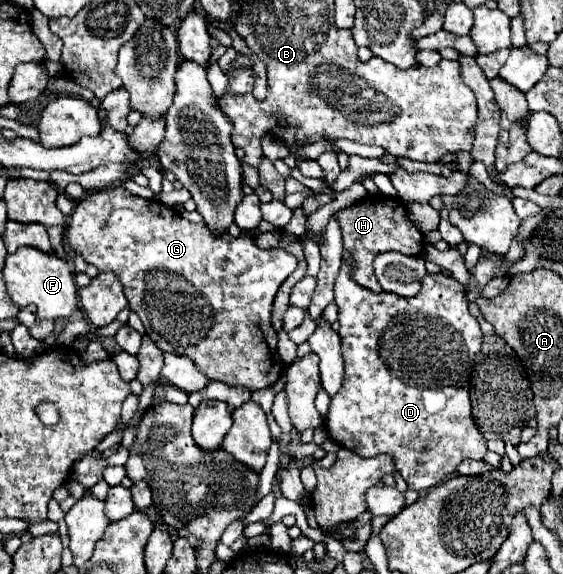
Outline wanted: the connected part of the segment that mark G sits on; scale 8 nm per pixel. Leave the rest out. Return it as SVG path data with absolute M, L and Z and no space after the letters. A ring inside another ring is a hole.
M116 186L102 188L100 192L90 192L84 198L80 198L76 208L74 208L74 212L72 212L72 216L70 216L66 238L68 238L68 244L72 246L72 250L76 254L80 254L86 260L86 264L96 266L100 272L114 272L120 278L120 284L124 288L124 294L126 294L130 310L140 316L140 320L144 322L146 334L150 336L150 340L162 352L174 352L174 354L190 356L194 360L194 364L198 366L198 370L202 374L206 374L210 380L220 380L220 382L226 382L226 384L240 384L240 386L246 386L252 392L268 388L268 386L272 386L280 378L284 362L276 354L276 342L278 340L276 340L276 330L270 324L270 314L272 314L272 302L274 302L274 296L276 296L280 284L298 266L296 256L292 256L290 252L286 252L282 248L262 250L262 248L258 248L254 244L254 240L248 234L242 234L240 238L232 238L228 232L224 232L224 236L212 236L212 232L208 230L208 226L204 222L192 224L192 222L184 220L178 212L174 212L170 206L166 206L162 202L156 202L156 200L144 200L140 196L134 196L128 190L124 190L122 186L118 186L118 188Z

